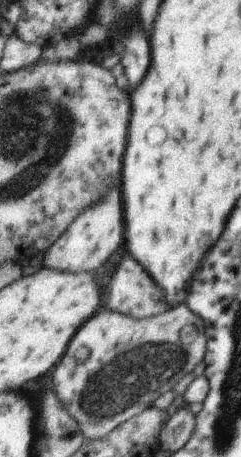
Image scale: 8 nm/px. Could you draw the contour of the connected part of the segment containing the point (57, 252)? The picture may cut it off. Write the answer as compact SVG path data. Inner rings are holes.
M120 185L98 200L98 203L82 211L70 228L51 246L43 259L43 266L59 271L94 273L122 244L124 240L124 204Z

